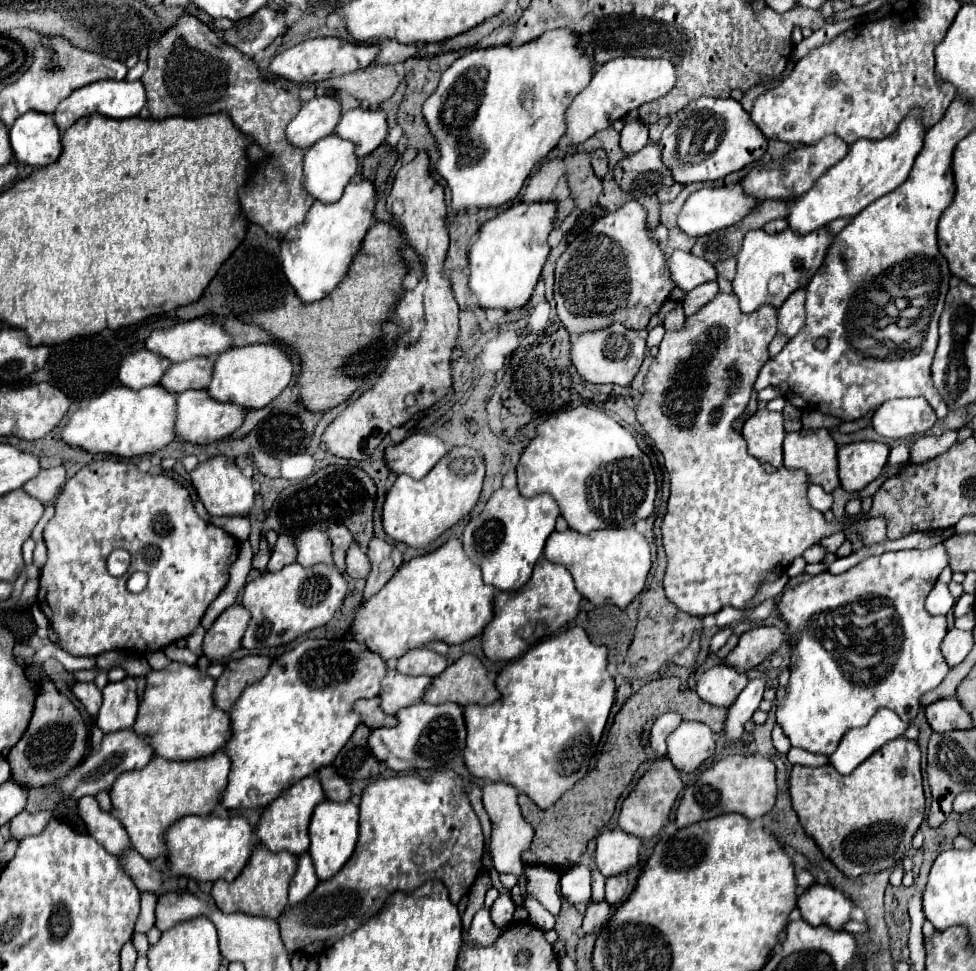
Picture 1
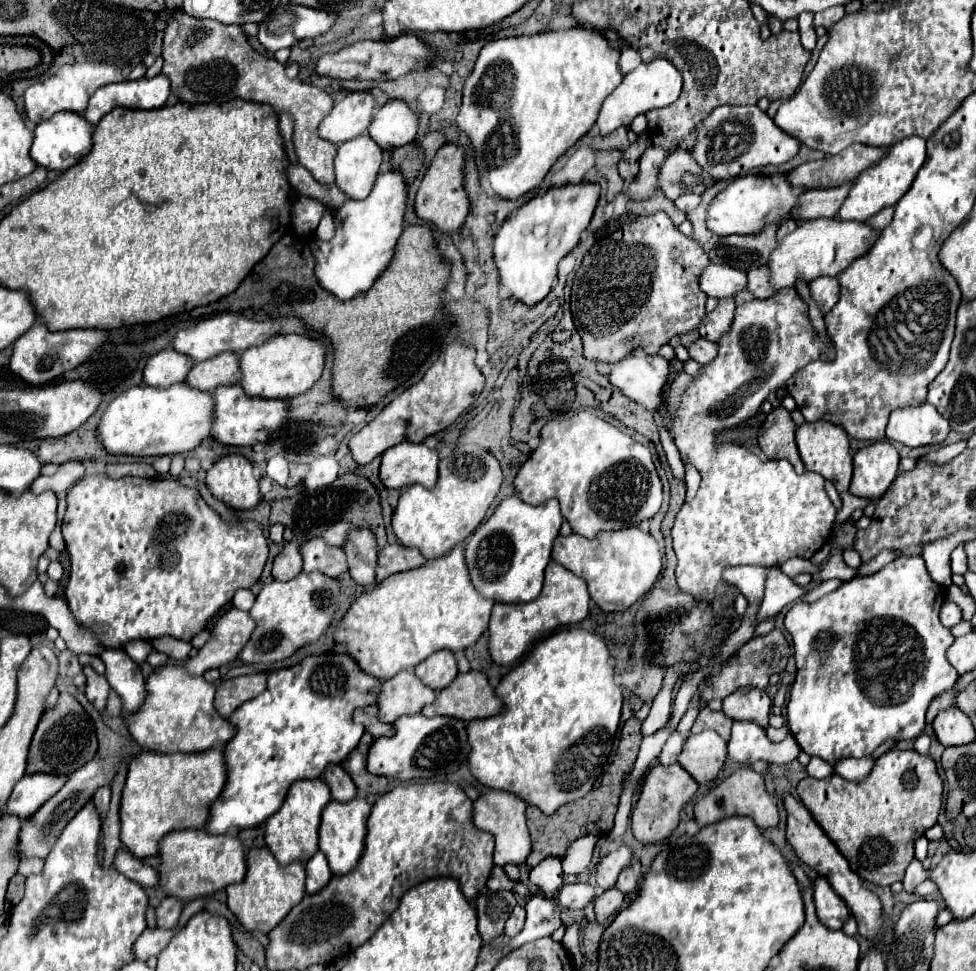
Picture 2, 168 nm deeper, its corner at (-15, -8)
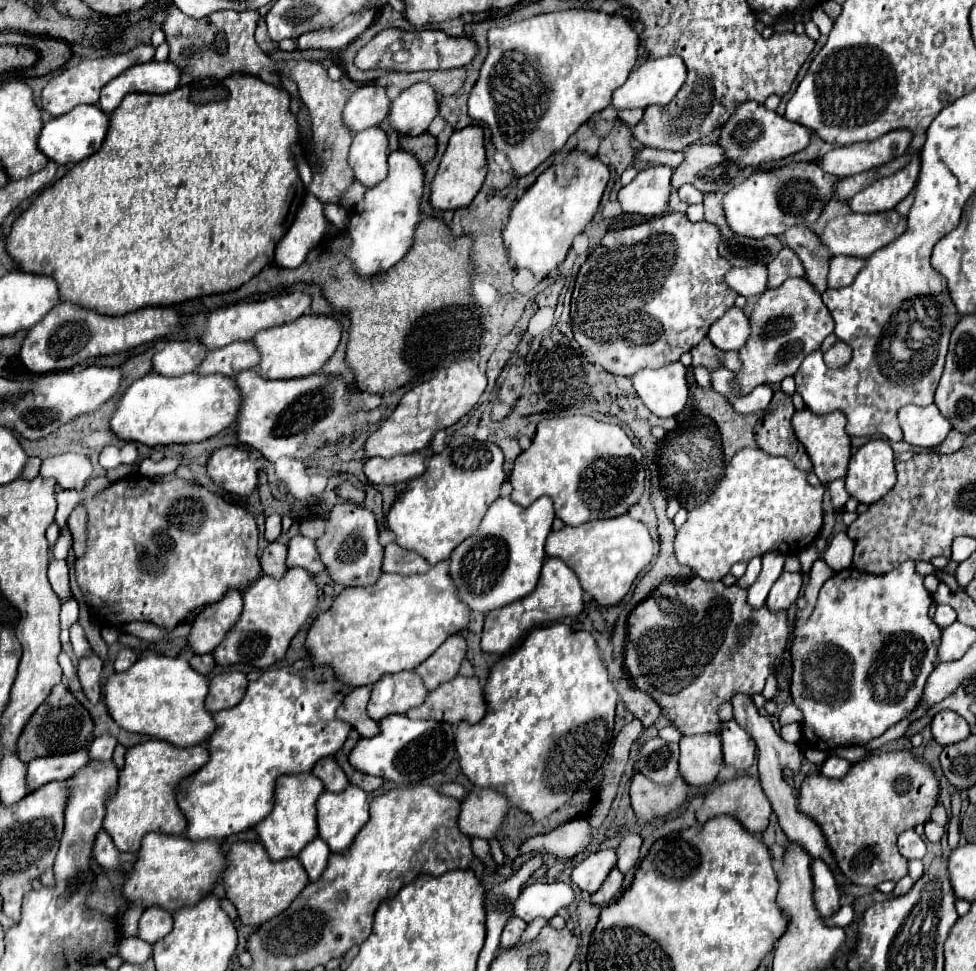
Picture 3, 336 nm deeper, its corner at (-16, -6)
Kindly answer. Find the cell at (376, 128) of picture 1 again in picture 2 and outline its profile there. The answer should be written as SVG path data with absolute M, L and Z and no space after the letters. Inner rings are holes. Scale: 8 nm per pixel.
M389 100L379 108L367 128L367 134L381 150L393 150L413 142L417 134L417 116L403 100Z

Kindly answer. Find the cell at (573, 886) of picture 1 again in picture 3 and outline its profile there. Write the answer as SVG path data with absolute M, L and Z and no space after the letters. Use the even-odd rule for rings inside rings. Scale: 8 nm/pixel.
M534 882L528 884L514 902L514 916L532 922L536 916L550 920L560 908L574 900L574 890L564 882Z

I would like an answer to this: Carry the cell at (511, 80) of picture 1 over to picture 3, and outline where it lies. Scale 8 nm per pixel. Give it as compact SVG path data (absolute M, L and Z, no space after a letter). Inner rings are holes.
M560 10L538 14L506 28L488 32L488 56L482 64L480 78L468 98L468 114L476 122L484 122L492 130L496 150L510 158L516 176L530 174L550 154L558 152L566 140L584 124L594 112L604 110L612 102L612 92L622 86L638 60L638 32L624 16L606 14L600 10ZM520 52L534 68L520 68Z

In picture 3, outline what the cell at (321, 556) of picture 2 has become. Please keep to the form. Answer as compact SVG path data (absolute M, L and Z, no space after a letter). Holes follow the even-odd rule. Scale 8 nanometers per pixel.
M294 536L288 542L288 558L286 558L288 568L304 568L310 574L318 574L324 570L324 564L318 558L318 550L314 546L312 538L306 536Z

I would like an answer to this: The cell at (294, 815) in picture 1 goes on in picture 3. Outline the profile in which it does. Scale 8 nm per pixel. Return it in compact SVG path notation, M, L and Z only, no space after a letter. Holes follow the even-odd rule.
M286 774L274 786L274 810L256 824L256 834L272 860L294 858L300 850L318 836L316 826L316 800L324 792L324 784L312 774Z

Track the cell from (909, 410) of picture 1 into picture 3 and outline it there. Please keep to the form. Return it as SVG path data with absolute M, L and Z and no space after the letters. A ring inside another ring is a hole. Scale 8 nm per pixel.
M908 404L900 408L898 420L904 432L904 442L922 448L938 446L952 430L950 422L940 414L936 404L924 408Z

